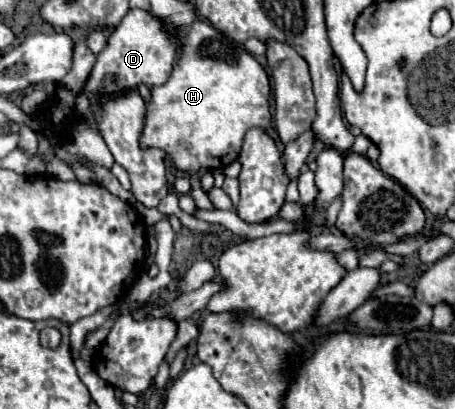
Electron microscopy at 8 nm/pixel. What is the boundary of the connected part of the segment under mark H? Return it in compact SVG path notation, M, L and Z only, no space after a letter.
M196 22L186 36L170 80L162 86L152 88L152 102L146 104L146 110L148 118L142 134L144 148L154 146L166 150L174 164L188 174L196 174L200 166L206 166L210 170L224 168L238 158L244 134L250 128L270 128L270 78L260 62L250 52L246 52L242 44L232 42L208 22Z

